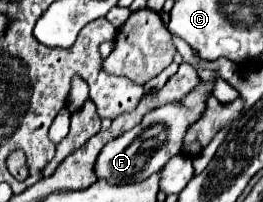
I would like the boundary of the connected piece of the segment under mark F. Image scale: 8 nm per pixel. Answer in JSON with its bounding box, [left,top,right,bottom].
[95,81,213,185]

